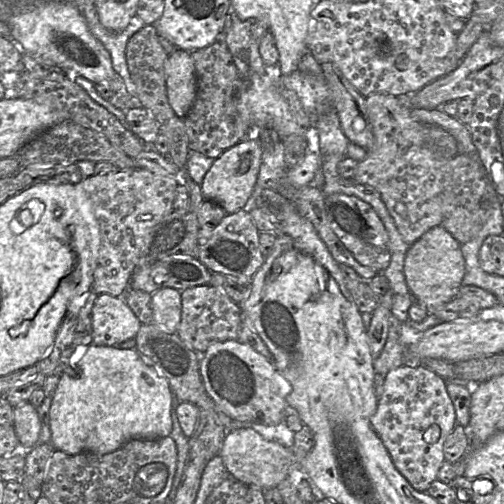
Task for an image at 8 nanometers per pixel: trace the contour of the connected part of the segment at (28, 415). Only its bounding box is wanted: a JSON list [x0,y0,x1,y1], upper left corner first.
[13,402,41,451]

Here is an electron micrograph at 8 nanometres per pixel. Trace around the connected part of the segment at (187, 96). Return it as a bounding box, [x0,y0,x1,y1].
[164,49,196,119]

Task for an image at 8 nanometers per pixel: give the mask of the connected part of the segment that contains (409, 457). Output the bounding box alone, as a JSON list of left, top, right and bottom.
[372,365,457,492]

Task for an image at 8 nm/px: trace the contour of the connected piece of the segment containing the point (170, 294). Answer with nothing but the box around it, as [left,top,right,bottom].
[151,287,181,333]

